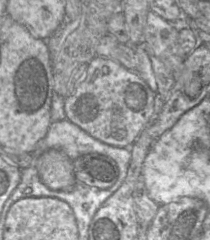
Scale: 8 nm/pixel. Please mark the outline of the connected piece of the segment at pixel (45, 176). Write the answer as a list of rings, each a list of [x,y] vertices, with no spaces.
[[[50,149],[34,162],[43,183],[52,190],[70,190],[77,183],[72,160],[62,151]]]

